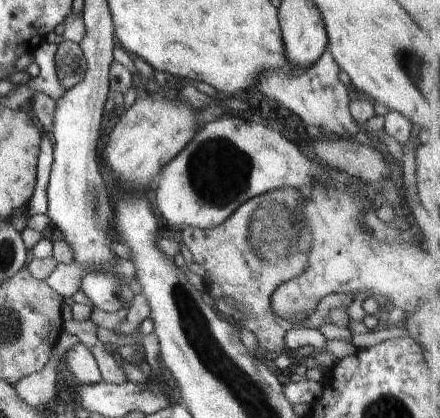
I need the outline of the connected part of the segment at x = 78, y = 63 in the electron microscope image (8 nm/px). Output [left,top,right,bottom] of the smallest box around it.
[55,40,87,90]

